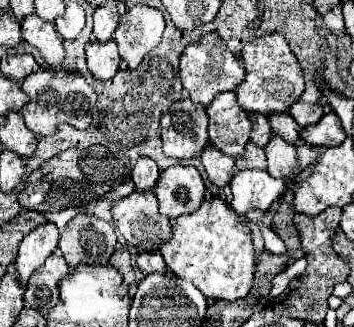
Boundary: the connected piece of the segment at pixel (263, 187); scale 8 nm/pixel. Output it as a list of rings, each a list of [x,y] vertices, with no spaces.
[[[243,170],[231,180],[231,208],[239,216],[247,216],[251,210],[263,210],[265,214],[275,214],[275,204],[283,198],[287,184],[273,178],[265,170]]]

